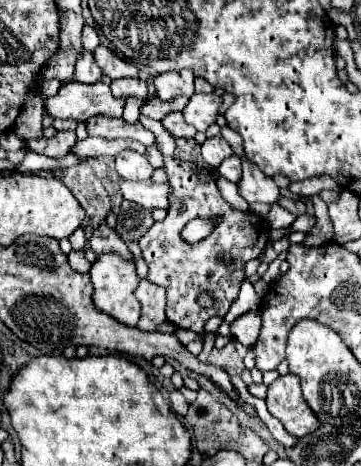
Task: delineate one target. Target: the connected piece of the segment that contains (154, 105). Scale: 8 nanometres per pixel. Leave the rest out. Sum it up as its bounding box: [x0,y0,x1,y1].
[142,97,188,119]

